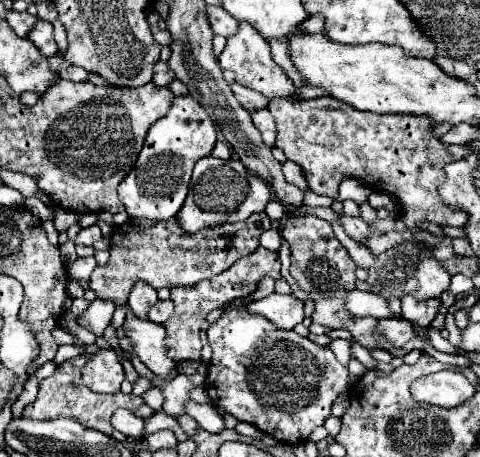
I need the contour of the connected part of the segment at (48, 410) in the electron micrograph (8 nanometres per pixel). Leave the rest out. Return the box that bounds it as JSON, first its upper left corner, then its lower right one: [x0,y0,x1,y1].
[22,353,154,441]

